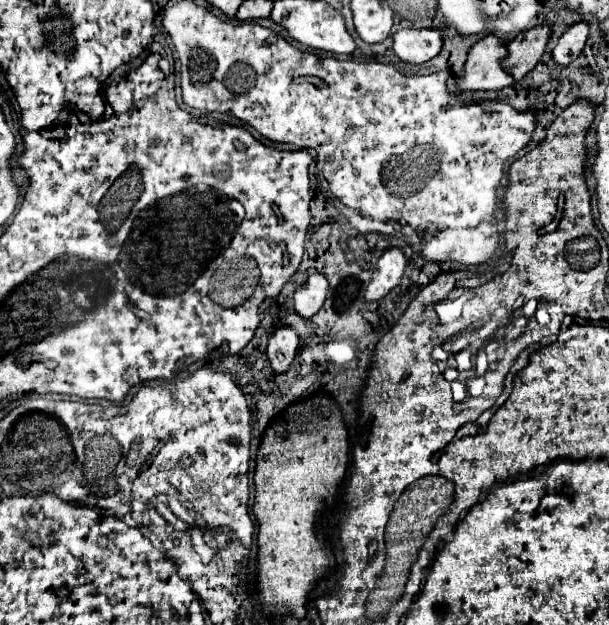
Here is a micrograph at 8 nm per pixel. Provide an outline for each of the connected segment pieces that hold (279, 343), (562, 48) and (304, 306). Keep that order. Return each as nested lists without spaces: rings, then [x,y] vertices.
[[[289,326],[279,328],[271,338],[269,338],[269,346],[267,346],[267,358],[271,362],[273,372],[283,374],[289,370],[295,354],[297,354],[297,346],[299,346],[299,338],[297,332]]]
[[[579,22],[579,24],[573,24],[557,42],[555,50],[553,50],[553,60],[557,64],[569,64],[573,62],[581,50],[585,48],[585,42],[587,42],[587,36],[589,36],[589,24],[587,22]]]
[[[311,274],[305,284],[295,292],[295,312],[301,318],[315,316],[327,298],[327,278],[323,274]]]

